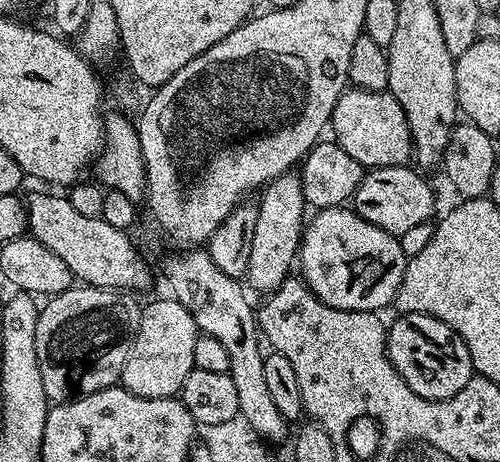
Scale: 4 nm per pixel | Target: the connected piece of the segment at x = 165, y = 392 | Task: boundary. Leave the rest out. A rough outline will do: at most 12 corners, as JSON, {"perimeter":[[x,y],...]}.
{"perimeter":[[179,300],[142,309],[122,387],[178,397],[201,335]]}

